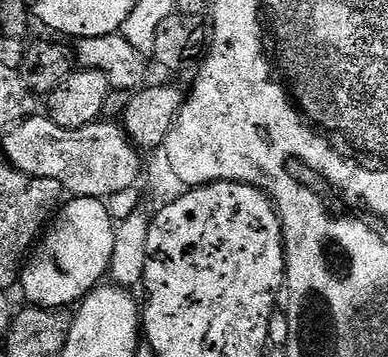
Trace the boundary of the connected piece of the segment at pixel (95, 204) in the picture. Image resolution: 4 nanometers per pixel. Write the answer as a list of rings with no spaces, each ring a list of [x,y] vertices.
[[[73,197],[62,204],[47,232],[40,238],[35,252],[28,258],[21,277],[21,289],[30,306],[43,309],[64,310],[65,305],[76,306],[102,284],[101,276],[108,274],[112,252],[115,251],[115,222],[106,202],[99,197]]]

